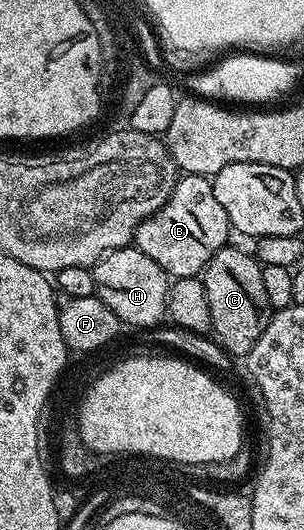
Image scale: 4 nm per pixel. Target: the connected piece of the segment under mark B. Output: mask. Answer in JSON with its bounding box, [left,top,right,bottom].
[135,174,231,279]

